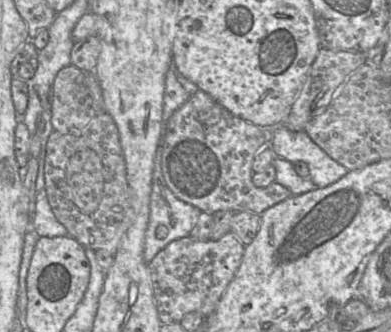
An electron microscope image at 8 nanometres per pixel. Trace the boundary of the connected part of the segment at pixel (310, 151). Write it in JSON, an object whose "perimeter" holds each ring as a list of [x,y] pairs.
{"perimeter":[[[282,125],[273,131],[269,145],[280,158],[291,163],[305,162],[309,168],[310,179],[317,188],[327,187],[349,172],[314,143],[304,131],[292,131]]]}

